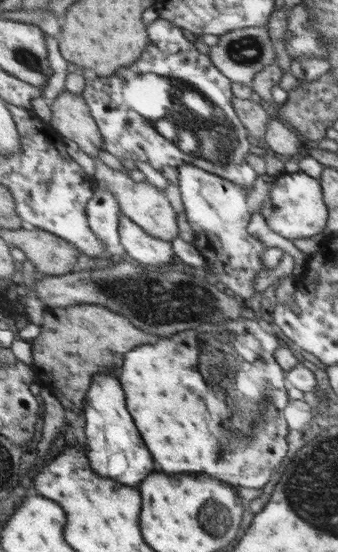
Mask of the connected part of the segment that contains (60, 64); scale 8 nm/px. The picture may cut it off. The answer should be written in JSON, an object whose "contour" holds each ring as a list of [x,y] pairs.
{"contour":[[[44,33],[47,40],[47,50],[49,50],[49,65],[51,65],[51,75],[46,81],[45,91],[41,98],[45,99],[48,105],[54,102],[54,99],[65,91],[65,81],[67,81],[67,61],[62,57],[60,52],[60,43],[57,43],[56,36]]]}

